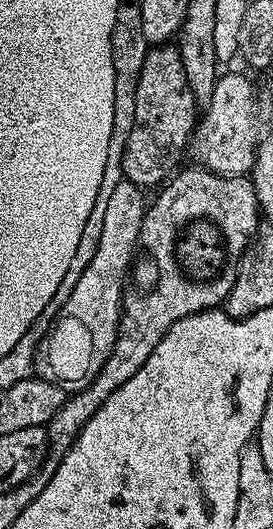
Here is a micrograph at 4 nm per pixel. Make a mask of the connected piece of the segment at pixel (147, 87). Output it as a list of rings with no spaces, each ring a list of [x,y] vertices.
[[[158,50],[146,63],[145,73],[139,76],[139,88],[135,92],[135,124],[131,136],[127,136],[127,148],[121,161],[124,181],[134,182],[142,188],[160,187],[178,169],[177,161],[184,150],[186,153],[198,121],[199,103],[191,84],[187,84],[181,54]]]

